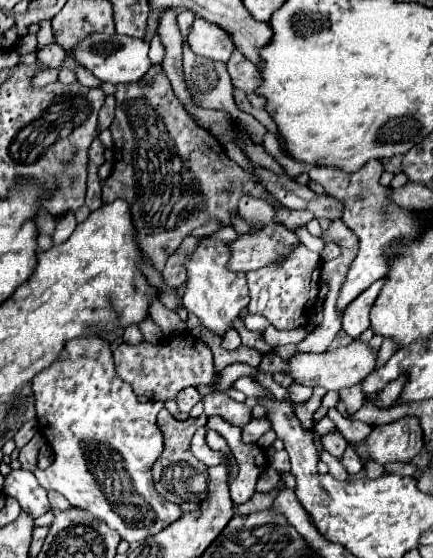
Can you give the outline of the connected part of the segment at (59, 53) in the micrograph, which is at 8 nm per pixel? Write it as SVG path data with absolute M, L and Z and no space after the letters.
M49 45L41 51L37 51L37 57L49 67L49 69L61 69L65 61L65 49L59 45Z

